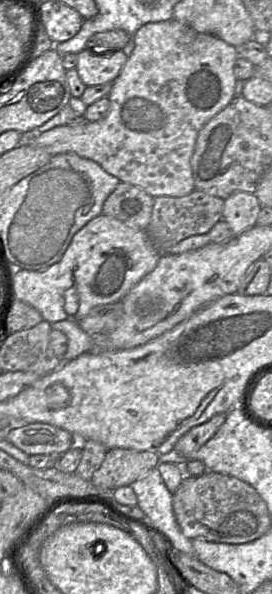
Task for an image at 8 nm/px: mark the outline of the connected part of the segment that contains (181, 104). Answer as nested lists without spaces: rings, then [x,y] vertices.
[[[171,19],[160,22],[149,22],[141,26],[133,35],[135,47],[128,57],[126,64],[122,68],[118,77],[112,82],[112,89],[108,95],[110,108],[107,115],[98,121],[86,122],[79,125],[62,125],[54,127],[39,136],[28,140],[29,144],[34,144],[44,148],[52,156],[73,152],[80,157],[90,159],[98,163],[107,173],[115,176],[120,182],[135,185],[153,198],[160,196],[184,197],[195,189],[195,181],[191,167],[191,157],[194,152],[196,140],[201,128],[216,114],[223,110],[235,97],[235,85],[237,78],[234,74],[234,64],[239,58],[236,48],[226,43],[218,37],[208,34],[199,33],[185,23]]]

